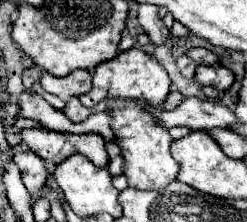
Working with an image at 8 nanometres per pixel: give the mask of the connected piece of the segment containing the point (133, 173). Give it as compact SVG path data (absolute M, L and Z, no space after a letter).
M77 98L67 102L67 118L75 124L83 122L87 116L95 112L111 112L111 132L115 132L115 144L121 150L123 156L123 174L127 176L127 182L135 190L161 190L167 184L171 184L177 178L179 164L173 160L169 146L173 138L169 136L167 128L159 128L143 108L139 108L135 102L121 100L121 98L107 98L99 102L95 108L85 108Z

